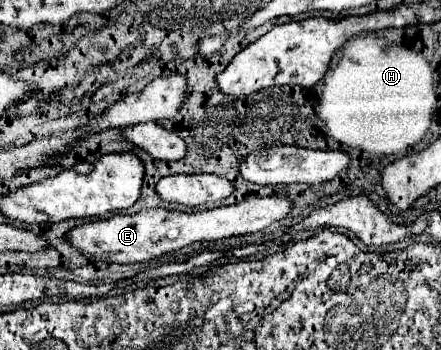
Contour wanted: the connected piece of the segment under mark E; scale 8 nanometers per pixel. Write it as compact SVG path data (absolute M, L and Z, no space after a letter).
M247 197L237 205L221 205L205 211L169 211L163 207L141 209L133 215L113 215L109 219L91 221L69 231L71 245L95 259L111 263L139 263L159 257L163 253L179 251L193 241L213 241L233 235L245 235L265 229L267 225L283 219L289 213L291 203L285 197Z

